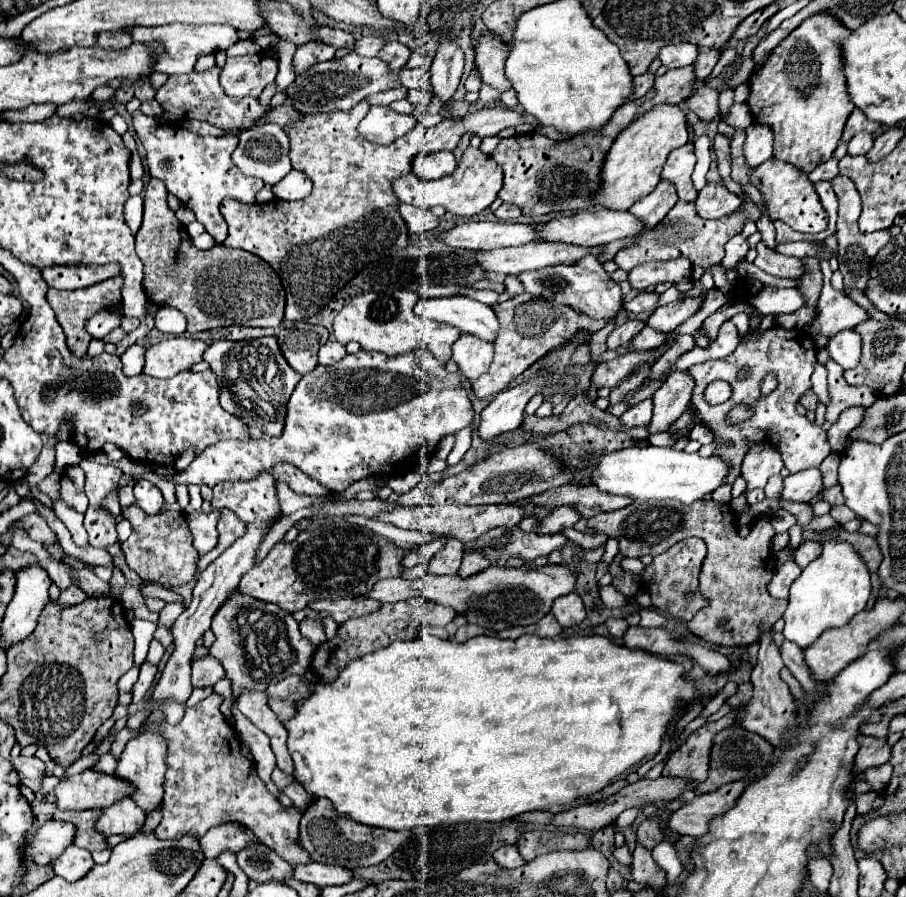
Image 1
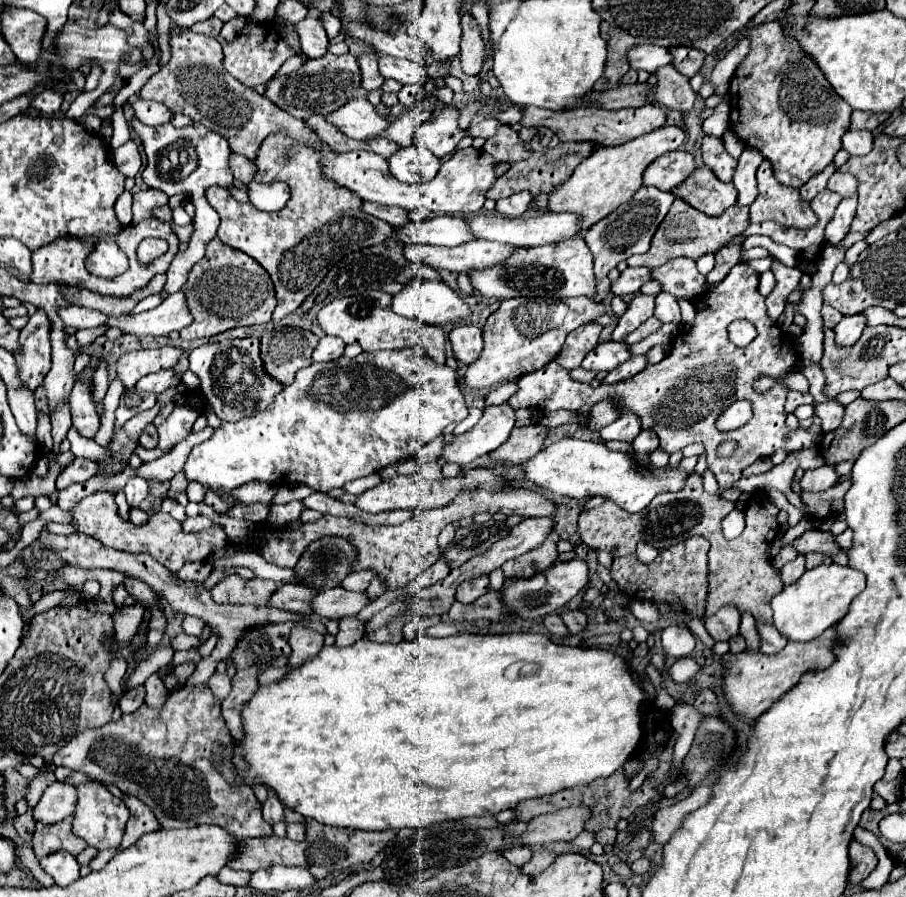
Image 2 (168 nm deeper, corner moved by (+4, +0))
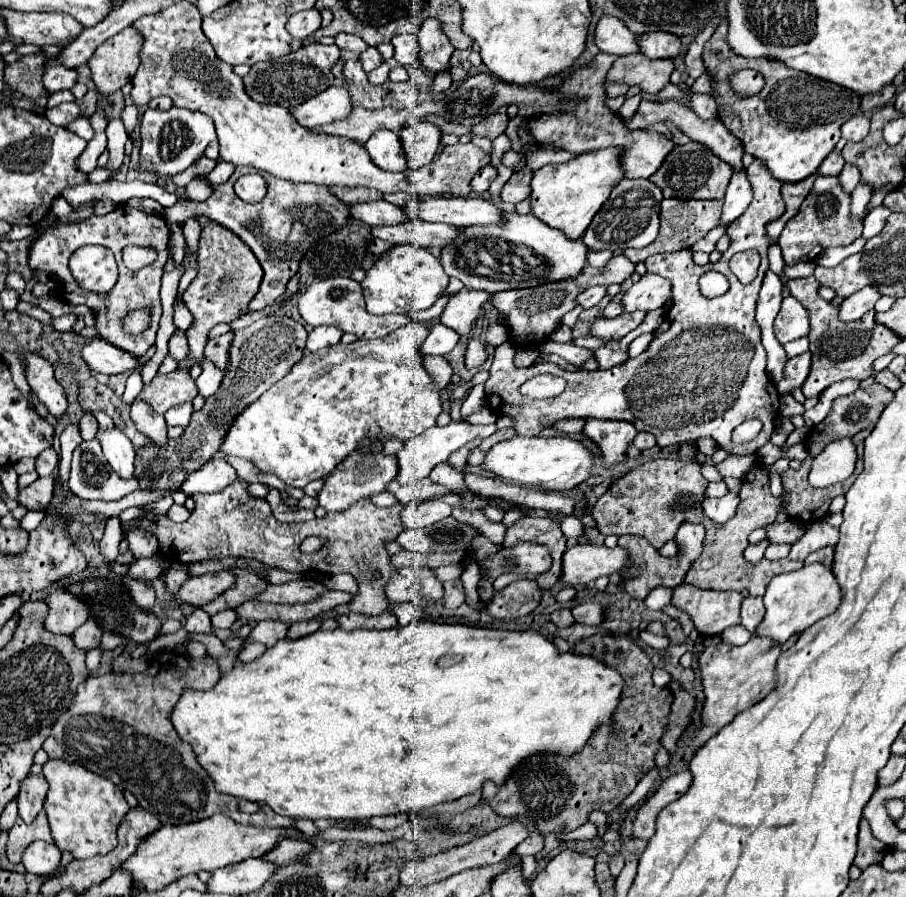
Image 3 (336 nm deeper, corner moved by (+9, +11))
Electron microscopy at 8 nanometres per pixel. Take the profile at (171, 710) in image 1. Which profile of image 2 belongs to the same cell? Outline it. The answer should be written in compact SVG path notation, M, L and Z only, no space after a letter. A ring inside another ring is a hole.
M157 672L151 674L151 676L145 680L145 690L147 690L145 702L147 702L149 706L161 706L161 704L165 702L167 694L169 694L167 688L163 686L163 682L161 682L161 678L159 678Z

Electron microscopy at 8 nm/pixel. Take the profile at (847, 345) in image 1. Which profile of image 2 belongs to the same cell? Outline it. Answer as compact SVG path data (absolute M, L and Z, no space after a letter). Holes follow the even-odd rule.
M855 314L855 316L845 316L837 326L835 326L835 342L839 346L853 346L853 342L859 340L863 328L867 326L865 314Z

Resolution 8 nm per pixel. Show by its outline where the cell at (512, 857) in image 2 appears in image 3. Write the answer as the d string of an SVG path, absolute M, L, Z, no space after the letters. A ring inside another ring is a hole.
M534 833L534 835L530 835L528 839L524 839L524 841L514 849L514 853L520 855L520 857L524 857L524 855L536 855L536 853L542 851L542 847L544 847L542 835Z

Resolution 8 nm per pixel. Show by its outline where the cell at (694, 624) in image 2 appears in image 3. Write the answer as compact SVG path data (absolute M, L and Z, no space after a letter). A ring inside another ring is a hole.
M792 635L784 645L774 643L768 637L752 637L744 645L730 645L730 643L718 643L718 645L704 645L704 651L698 655L700 673L702 673L702 685L706 693L706 703L702 711L702 729L696 733L694 741L686 749L684 757L690 759L690 755L702 747L712 735L716 735L722 727L734 721L734 717L748 707L762 701L768 691L776 687L776 661L778 655L782 655L786 649L790 649L796 643L798 635Z

